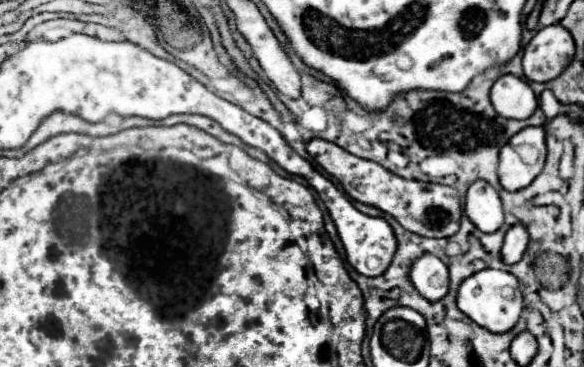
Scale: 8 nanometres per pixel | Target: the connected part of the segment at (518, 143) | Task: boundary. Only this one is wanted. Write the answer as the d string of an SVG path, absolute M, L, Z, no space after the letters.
M529 126L519 130L499 152L499 182L515 192L529 186L545 166L545 128Z

